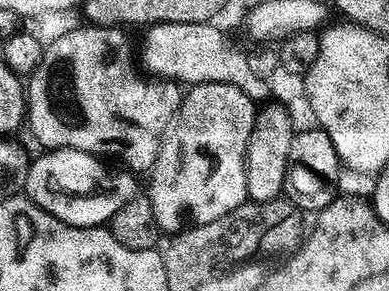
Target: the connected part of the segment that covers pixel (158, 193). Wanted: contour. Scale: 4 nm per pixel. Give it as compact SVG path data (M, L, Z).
M200 82L191 85L183 93L182 103L162 134L158 158L154 161L153 168L148 171L148 197L152 204L152 212L156 212L159 231L177 232L187 223L211 222L247 201L246 149L255 113L256 104L253 100L244 96L240 88L232 88L232 84Z

